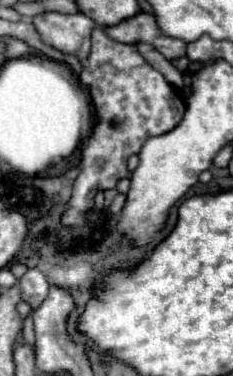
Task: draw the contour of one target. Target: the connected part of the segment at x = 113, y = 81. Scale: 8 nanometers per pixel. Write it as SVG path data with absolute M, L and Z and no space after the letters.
M96 28L92 34L92 50L86 68L80 72L80 82L90 86L98 122L92 132L94 136L88 138L82 150L82 172L74 182L72 198L62 218L62 226L74 230L80 230L86 224L86 216L94 206L96 192L114 188L120 178L128 176L126 160L132 154L138 154L150 136L174 130L186 112L180 90L172 88L166 78L138 54L134 44L128 46L112 42L110 38L104 38L102 28Z

